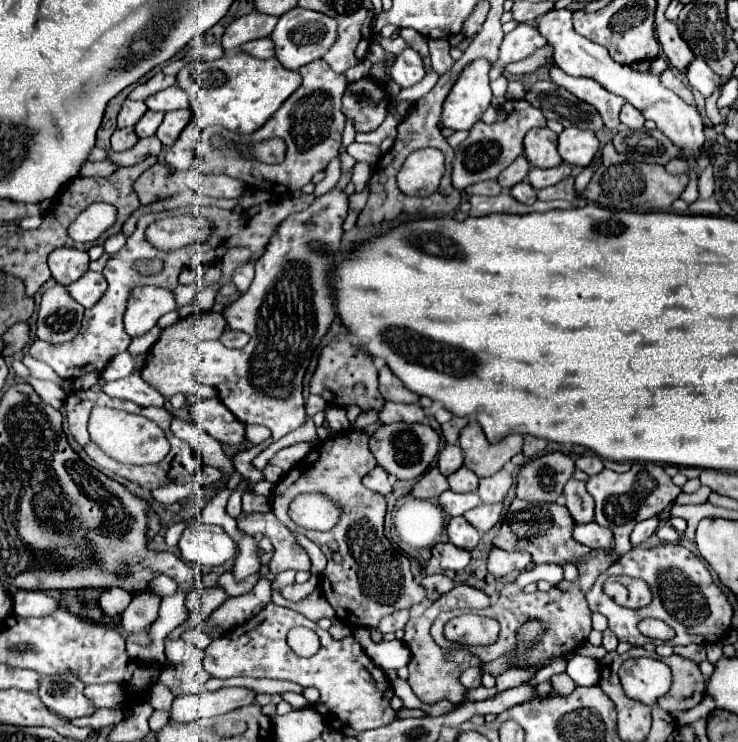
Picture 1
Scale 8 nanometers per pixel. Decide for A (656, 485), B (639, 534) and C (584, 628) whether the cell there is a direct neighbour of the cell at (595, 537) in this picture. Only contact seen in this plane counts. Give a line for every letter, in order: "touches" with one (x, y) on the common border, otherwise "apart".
A: touches (606, 527)
B: apart
C: touches (601, 550)

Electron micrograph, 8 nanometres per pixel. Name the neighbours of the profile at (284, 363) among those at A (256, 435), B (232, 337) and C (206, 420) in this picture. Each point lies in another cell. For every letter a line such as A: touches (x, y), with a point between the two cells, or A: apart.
A: touches (267, 438)
B: touches (237, 330)
C: touches (224, 404)

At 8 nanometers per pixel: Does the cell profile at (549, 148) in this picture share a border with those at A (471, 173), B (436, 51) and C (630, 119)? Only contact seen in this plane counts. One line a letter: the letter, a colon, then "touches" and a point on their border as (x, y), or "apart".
A: touches (526, 134)
B: apart
C: apart

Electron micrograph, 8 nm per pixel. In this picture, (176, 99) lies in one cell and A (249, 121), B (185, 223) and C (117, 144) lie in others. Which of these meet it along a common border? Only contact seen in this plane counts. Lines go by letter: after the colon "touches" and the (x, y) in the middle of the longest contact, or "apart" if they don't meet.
A: touches (188, 100)
B: apart
C: apart

